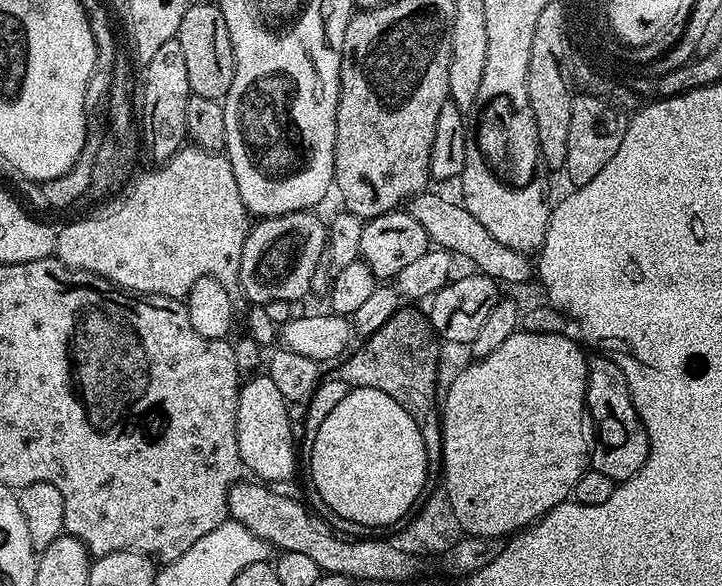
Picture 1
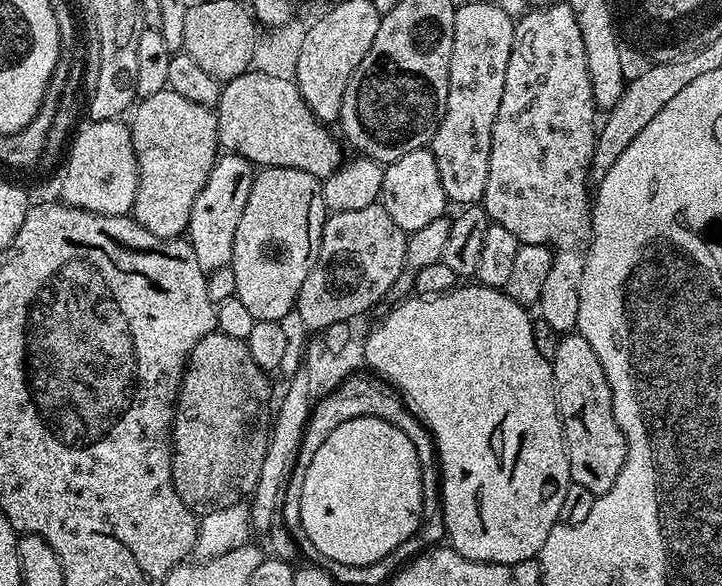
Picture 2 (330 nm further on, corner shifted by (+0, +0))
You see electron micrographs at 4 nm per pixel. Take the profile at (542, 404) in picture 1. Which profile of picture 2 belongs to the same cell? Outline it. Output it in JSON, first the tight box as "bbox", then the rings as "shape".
{"bbox":[363,282,573,564],"shape":[[[479,282],[465,284],[468,284],[465,288],[457,286],[440,296],[404,300],[397,308],[390,309],[388,317],[368,337],[363,337],[364,362],[375,375],[388,381],[400,393],[400,399],[410,410],[410,414],[414,414],[428,427],[436,443],[442,485],[442,528],[443,531],[448,531],[447,543],[450,547],[474,562],[487,564],[517,564],[536,560],[542,550],[542,542],[546,542],[552,527],[560,523],[562,498],[566,498],[566,490],[573,484],[568,447],[564,441],[564,422],[560,418],[556,394],[556,379],[552,377],[552,361],[545,353],[543,356],[539,346],[536,345],[536,332],[532,329],[532,320],[528,317],[530,312],[527,307],[512,300],[504,290],[486,288]]]}

